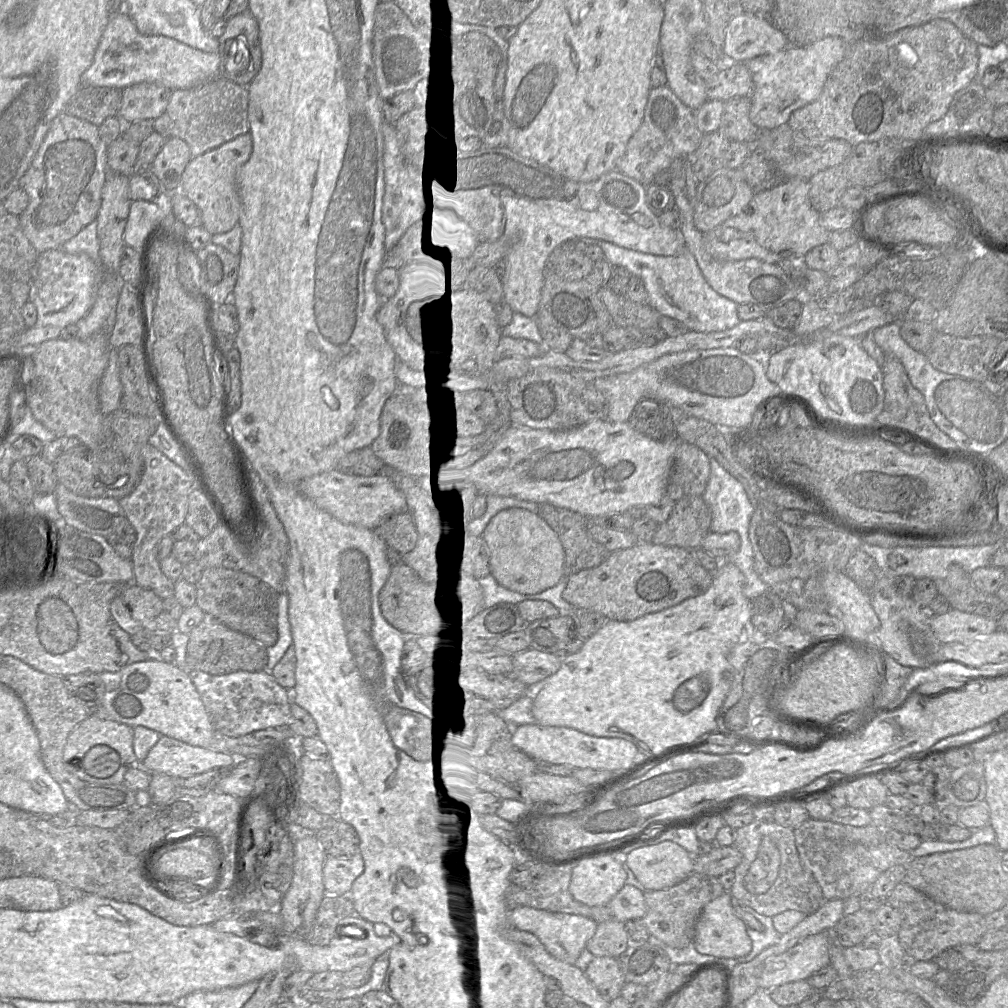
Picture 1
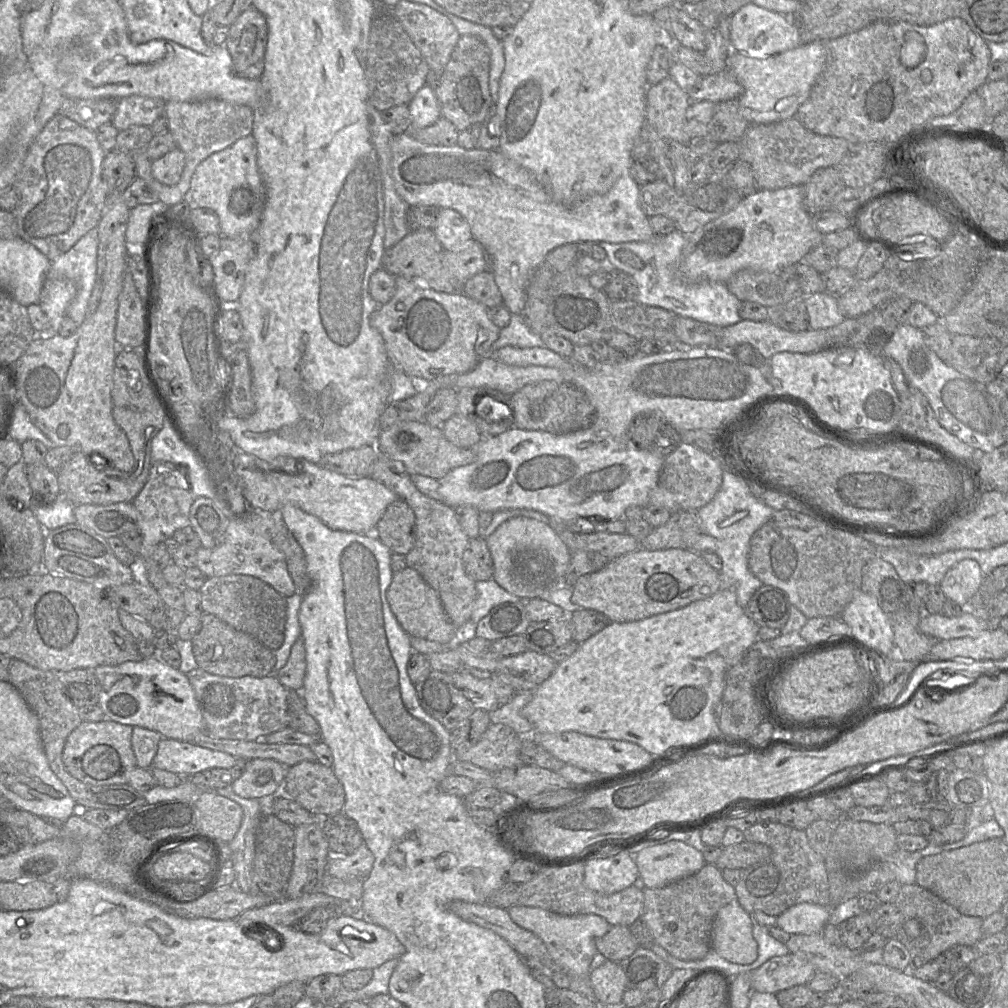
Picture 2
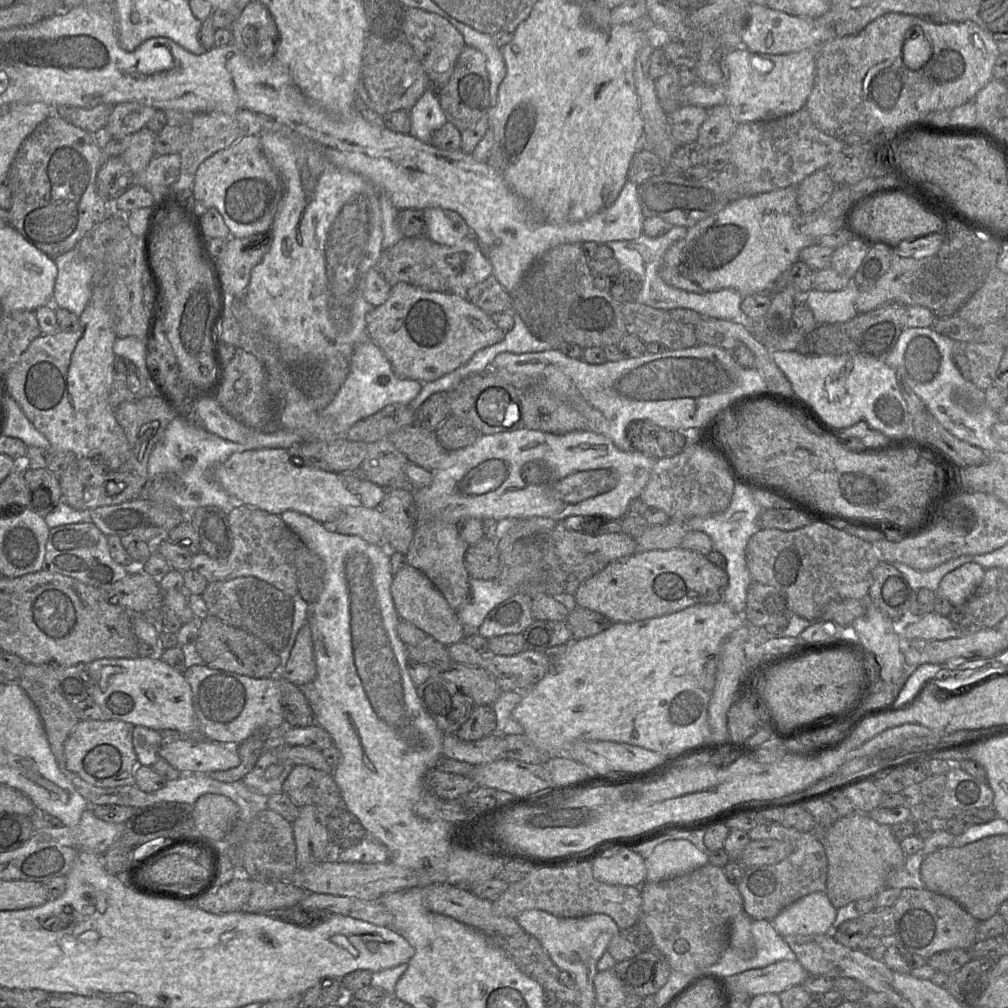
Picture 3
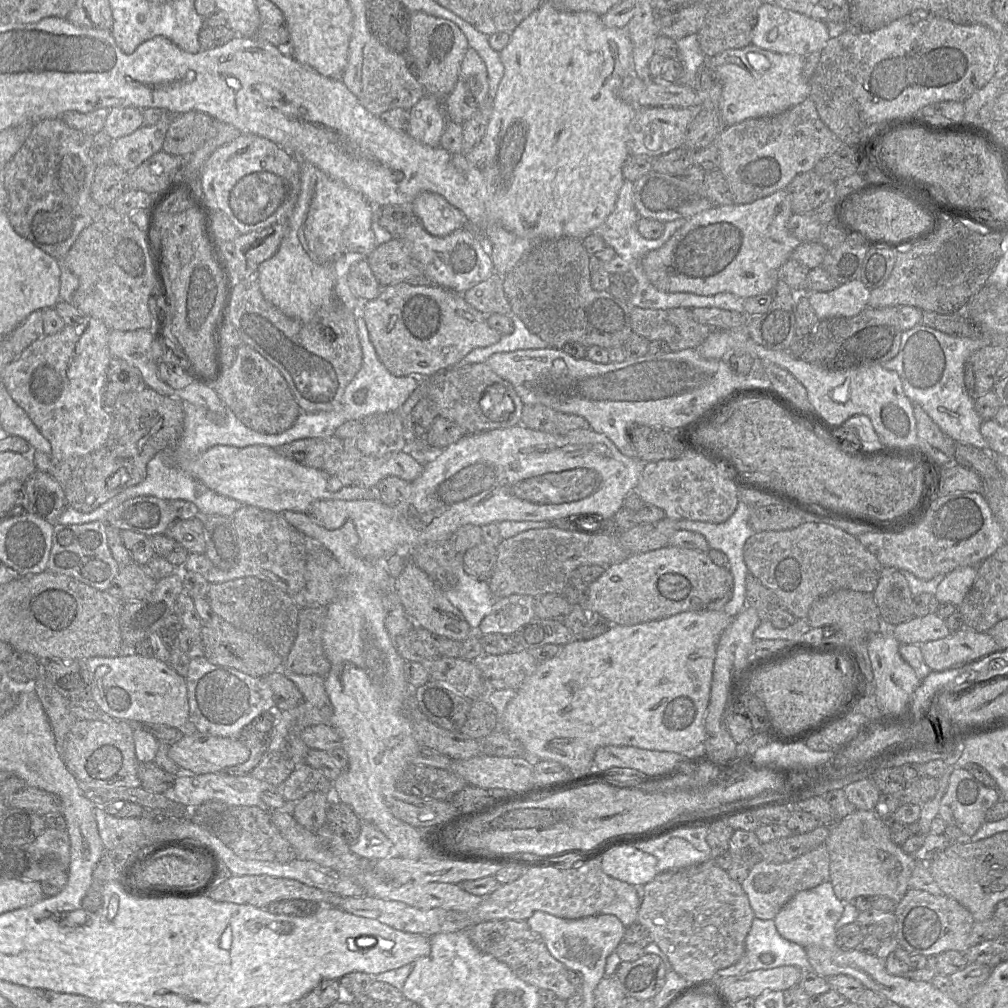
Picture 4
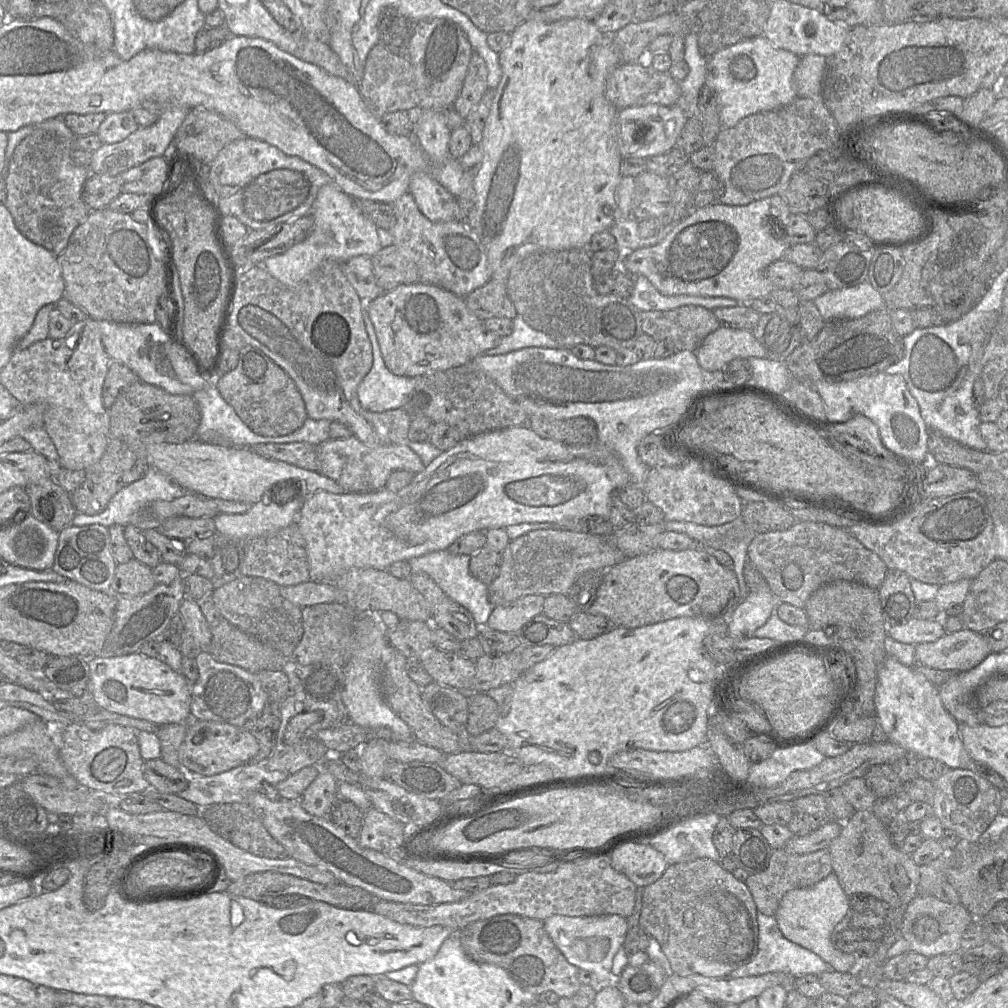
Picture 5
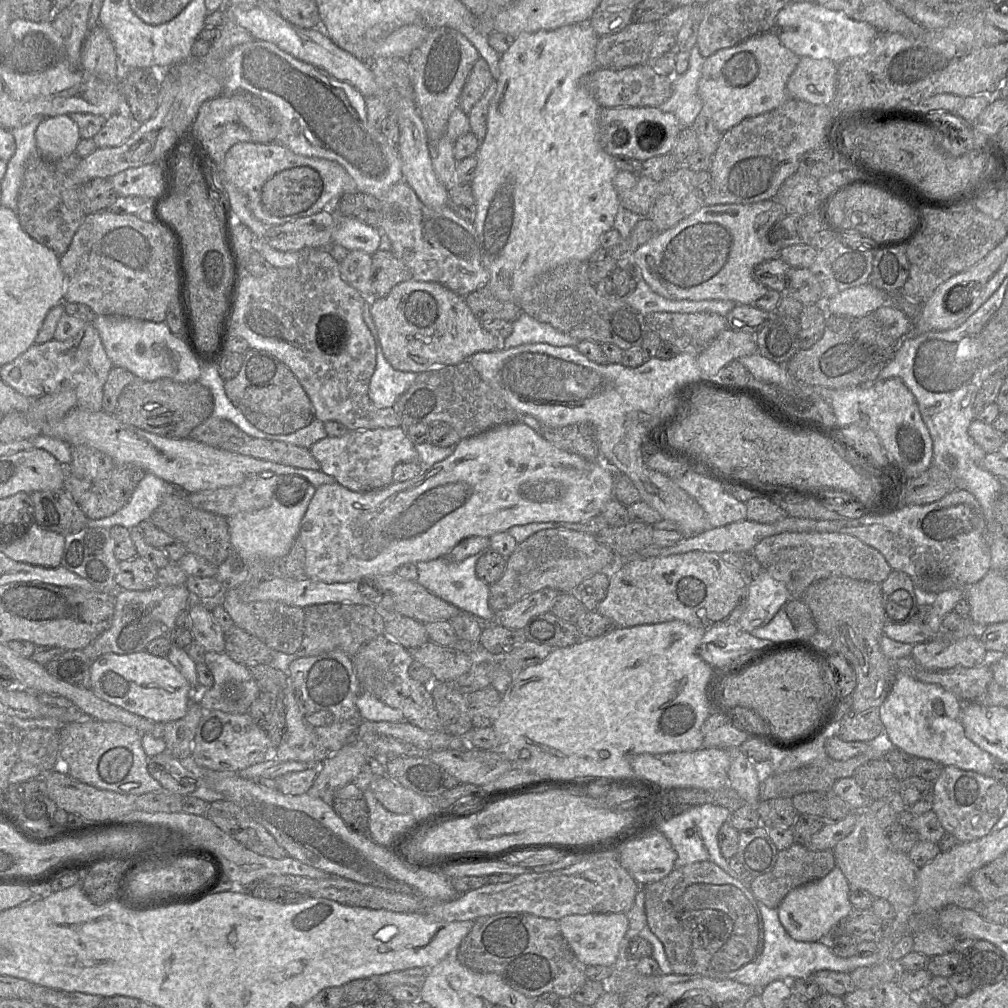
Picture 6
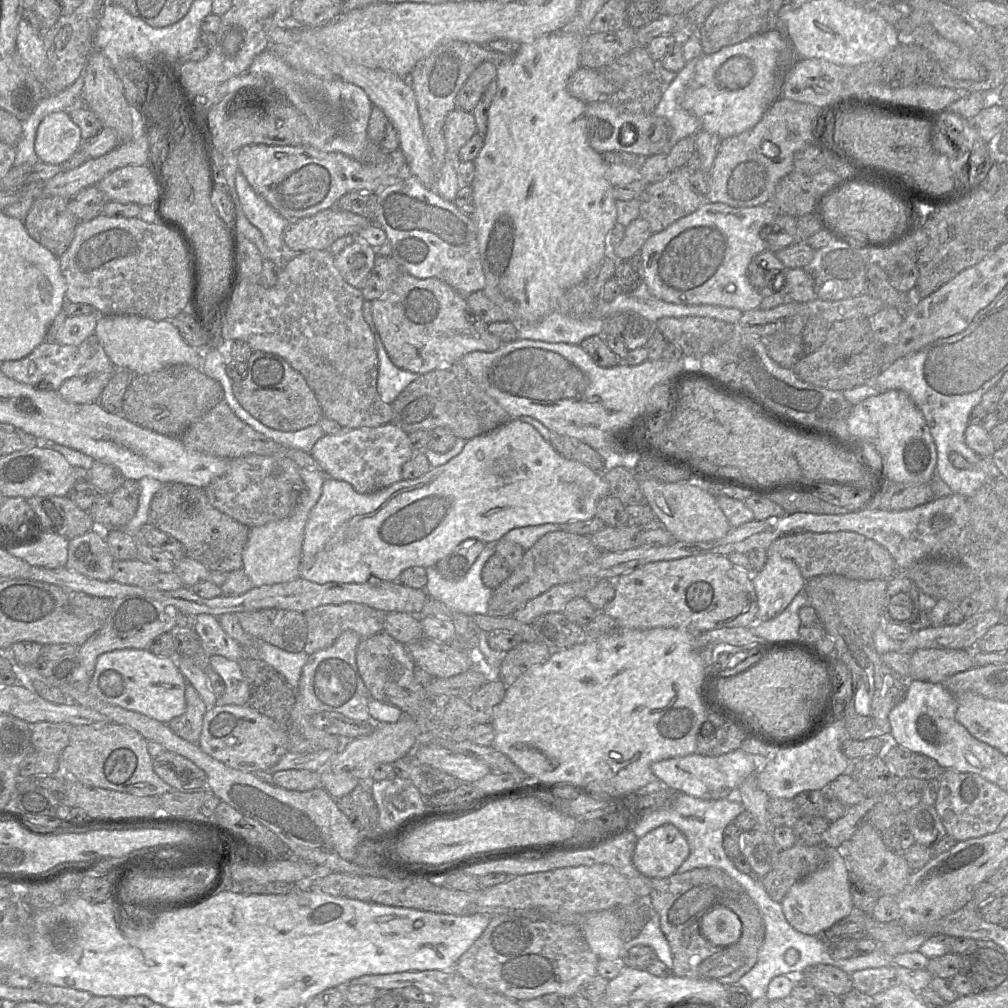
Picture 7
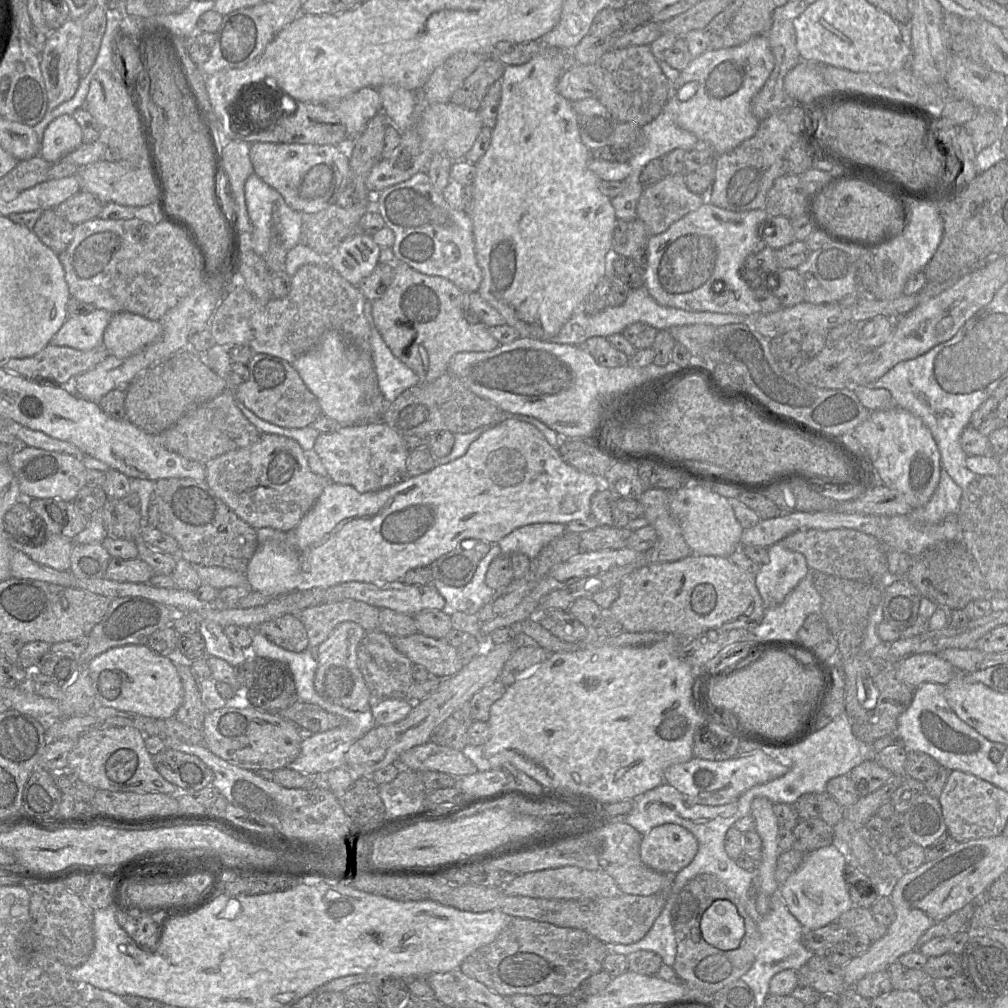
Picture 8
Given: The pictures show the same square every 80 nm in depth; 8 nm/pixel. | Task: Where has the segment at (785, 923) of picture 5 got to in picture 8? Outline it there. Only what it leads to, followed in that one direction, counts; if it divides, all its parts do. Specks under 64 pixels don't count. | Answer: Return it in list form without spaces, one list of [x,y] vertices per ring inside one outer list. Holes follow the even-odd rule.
[[[838,843],[804,854],[804,861],[780,886],[779,892],[790,913],[804,929],[814,930],[837,921],[853,906],[845,880],[845,868],[849,858]]]

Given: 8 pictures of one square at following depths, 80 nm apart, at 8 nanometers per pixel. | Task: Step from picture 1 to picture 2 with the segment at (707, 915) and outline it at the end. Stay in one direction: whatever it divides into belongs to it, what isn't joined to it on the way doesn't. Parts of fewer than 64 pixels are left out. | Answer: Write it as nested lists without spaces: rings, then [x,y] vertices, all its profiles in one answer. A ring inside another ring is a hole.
[[[735,899],[722,907],[711,930],[711,951],[737,964],[751,964],[758,956],[758,945],[753,937],[753,917]]]

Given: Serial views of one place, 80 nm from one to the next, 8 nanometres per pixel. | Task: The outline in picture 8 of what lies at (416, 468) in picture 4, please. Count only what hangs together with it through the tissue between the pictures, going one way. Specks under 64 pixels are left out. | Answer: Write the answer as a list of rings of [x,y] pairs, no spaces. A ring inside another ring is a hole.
[[[384,421],[341,426],[334,433],[321,433],[313,450],[331,482],[350,485],[360,493],[378,491],[410,477],[407,472],[410,452],[404,445],[404,438]]]

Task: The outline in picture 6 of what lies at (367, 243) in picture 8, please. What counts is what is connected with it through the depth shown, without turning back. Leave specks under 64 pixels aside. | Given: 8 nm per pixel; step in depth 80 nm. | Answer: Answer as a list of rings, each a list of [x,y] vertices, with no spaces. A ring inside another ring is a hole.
[[[361,250],[348,251],[346,257],[339,262],[339,269],[343,280],[359,291],[366,301],[374,299],[371,255]]]

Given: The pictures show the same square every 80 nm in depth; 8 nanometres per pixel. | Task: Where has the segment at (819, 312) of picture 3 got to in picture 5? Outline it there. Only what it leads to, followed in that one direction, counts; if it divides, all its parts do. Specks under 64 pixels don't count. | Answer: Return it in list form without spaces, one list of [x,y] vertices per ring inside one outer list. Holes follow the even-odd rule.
[[[867,280],[849,288],[829,290],[815,298],[813,303],[825,321],[856,319],[885,309],[882,294]]]

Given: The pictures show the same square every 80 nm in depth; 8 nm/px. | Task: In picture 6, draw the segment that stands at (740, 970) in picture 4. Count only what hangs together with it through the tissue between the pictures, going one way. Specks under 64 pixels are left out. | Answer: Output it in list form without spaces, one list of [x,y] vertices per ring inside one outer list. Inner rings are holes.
[[[758,902],[763,926],[764,926],[764,947],[762,953],[756,960],[743,968],[734,980],[742,984],[753,986],[758,991],[764,989],[769,983],[775,980],[793,981],[801,977],[812,977],[820,970],[831,970],[851,973],[855,969],[864,966],[877,964],[877,953],[866,956],[852,956],[842,958],[836,956],[830,949],[827,940],[816,942],[802,942],[794,940],[781,924],[778,916],[778,909],[769,908]]]

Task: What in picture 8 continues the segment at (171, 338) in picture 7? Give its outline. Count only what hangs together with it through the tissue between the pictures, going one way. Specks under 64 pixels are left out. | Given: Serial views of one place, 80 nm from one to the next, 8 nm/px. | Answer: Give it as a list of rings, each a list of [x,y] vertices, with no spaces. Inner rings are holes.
[[[119,312],[110,319],[103,334],[103,344],[109,355],[126,358],[156,341],[162,331],[160,320],[150,320],[131,312]]]

